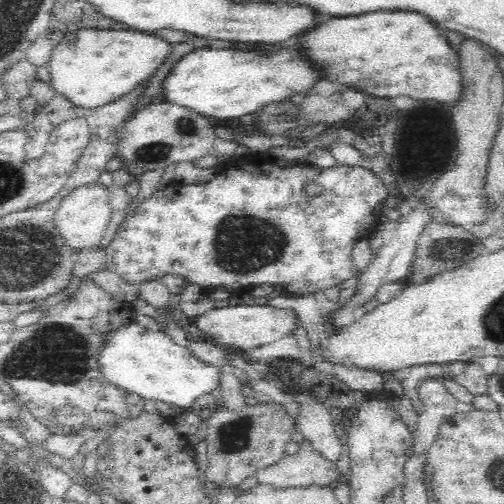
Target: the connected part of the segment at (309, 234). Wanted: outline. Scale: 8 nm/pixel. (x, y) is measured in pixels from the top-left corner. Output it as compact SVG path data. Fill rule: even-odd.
M268 152L250 153L238 158L238 166L225 163L222 168L216 169L214 178L208 182L178 188L168 184L166 189L140 201L133 215L126 217L114 236L106 242L104 268L137 285L149 279L160 280L166 274L180 274L189 284L197 284L206 292L219 286L229 292L248 292L238 288L273 284L298 295L348 285L359 274L353 264L354 245L375 232L378 211L387 193L382 180L359 165L320 168L305 163L286 166L275 162ZM306 182L319 184L322 192L308 197L303 191Z

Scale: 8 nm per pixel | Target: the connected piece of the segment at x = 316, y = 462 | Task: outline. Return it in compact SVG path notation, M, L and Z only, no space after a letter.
M306 439L293 455L284 455L276 464L255 472L257 483L272 489L328 486L338 478L336 463L322 457Z

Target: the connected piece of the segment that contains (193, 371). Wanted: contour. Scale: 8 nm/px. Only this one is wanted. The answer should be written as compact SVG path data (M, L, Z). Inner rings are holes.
M135 320L127 321L126 324L119 325L118 328L107 329L100 336L96 361L98 361L98 371L118 388L138 394L144 400L160 400L160 402L174 404L180 408L188 408L199 396L211 394L217 390L220 378L220 369L202 362L186 346L179 346L165 330L148 329Z

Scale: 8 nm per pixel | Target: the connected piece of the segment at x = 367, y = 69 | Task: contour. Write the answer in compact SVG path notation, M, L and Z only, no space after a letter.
M406 11L368 12L364 16L322 18L314 28L302 32L298 49L303 60L311 64L321 79L355 86L368 96L409 96L414 100L434 100L452 103L461 92L461 63L456 49L439 34L437 27L424 15Z

